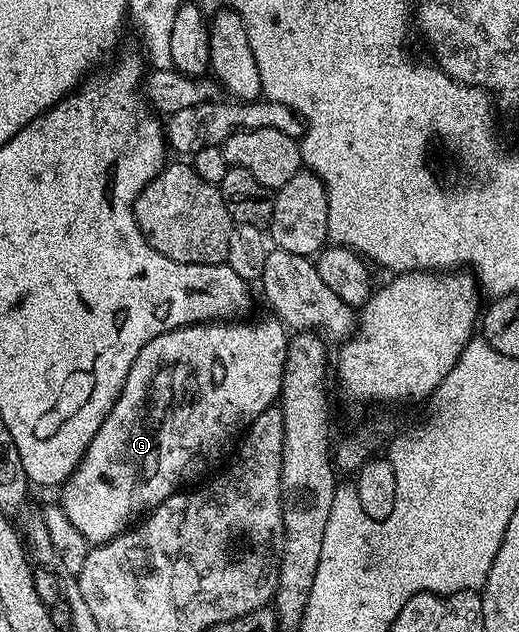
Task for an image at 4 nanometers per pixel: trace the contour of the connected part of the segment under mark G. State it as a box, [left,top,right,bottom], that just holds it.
[59,319,290,543]

